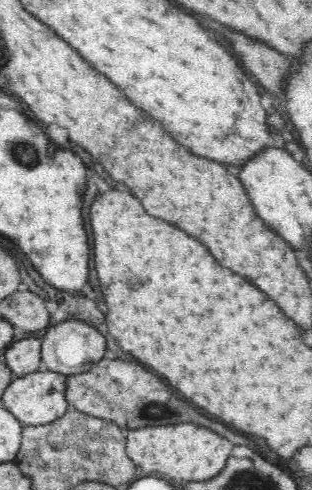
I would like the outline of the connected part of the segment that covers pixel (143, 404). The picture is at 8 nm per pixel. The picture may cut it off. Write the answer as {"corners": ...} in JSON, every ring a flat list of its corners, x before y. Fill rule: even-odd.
{"corners":[[103,357,81,374,65,375,64,396,70,408,99,420,111,421,123,430,141,429,143,426,171,426,171,424,179,424,179,422,197,418,197,424,209,426,219,436,227,436,227,440,231,440,233,444,255,448,255,444,249,438,231,432,229,428,225,428,225,424,219,424,207,418,205,414,203,414,203,420,199,420,201,414,191,404,181,400,163,380,147,372,137,362,111,360,111,358]]}

